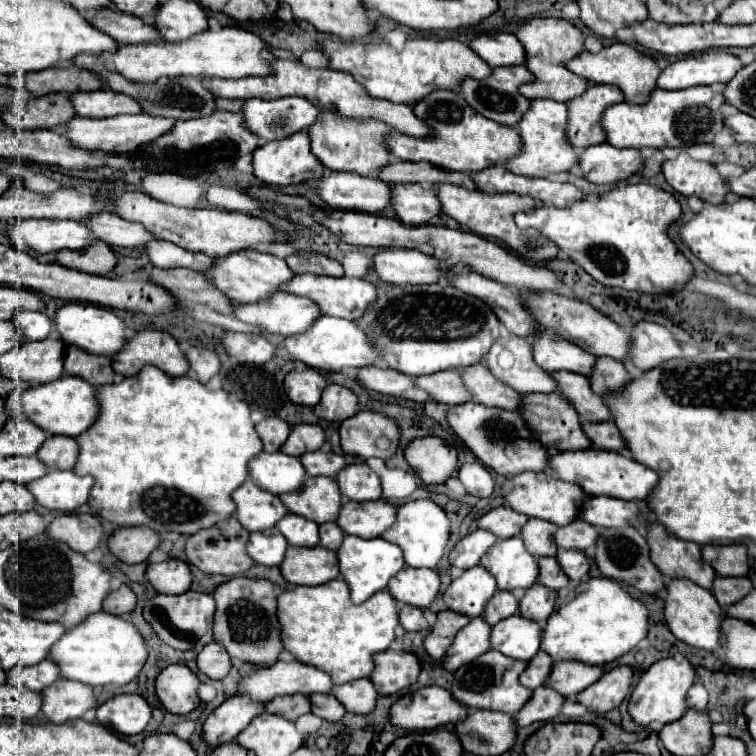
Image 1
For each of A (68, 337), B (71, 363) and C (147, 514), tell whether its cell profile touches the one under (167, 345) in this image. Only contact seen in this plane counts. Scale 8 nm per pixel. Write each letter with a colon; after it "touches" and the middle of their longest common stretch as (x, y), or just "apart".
A: touches (121, 347)
B: touches (111, 365)
C: touches (158, 369)

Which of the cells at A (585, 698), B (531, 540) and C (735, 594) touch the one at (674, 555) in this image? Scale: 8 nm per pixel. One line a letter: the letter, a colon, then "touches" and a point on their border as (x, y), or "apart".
A: apart
B: apart
C: touches (712, 582)

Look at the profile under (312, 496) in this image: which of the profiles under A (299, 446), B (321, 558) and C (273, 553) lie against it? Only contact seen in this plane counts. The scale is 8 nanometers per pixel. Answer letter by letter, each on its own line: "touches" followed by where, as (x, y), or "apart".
A: apart
B: apart
C: apart

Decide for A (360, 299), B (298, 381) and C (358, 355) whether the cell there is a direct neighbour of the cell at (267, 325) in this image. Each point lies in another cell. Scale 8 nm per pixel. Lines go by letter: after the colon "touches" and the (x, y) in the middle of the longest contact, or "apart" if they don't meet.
A: touches (305, 298)
B: apart
C: touches (301, 331)

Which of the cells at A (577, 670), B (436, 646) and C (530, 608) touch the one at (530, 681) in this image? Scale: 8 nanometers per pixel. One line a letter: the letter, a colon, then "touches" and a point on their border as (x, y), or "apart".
A: touches (548, 673)
B: apart
C: apart

